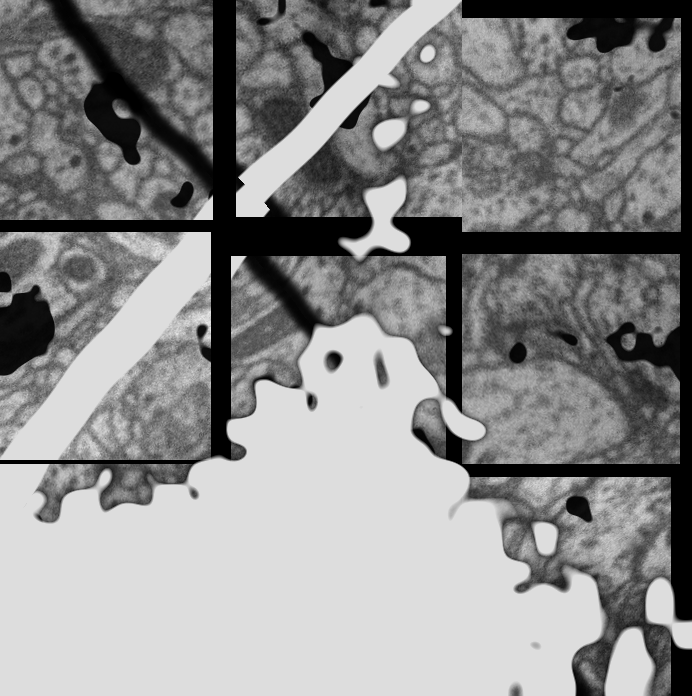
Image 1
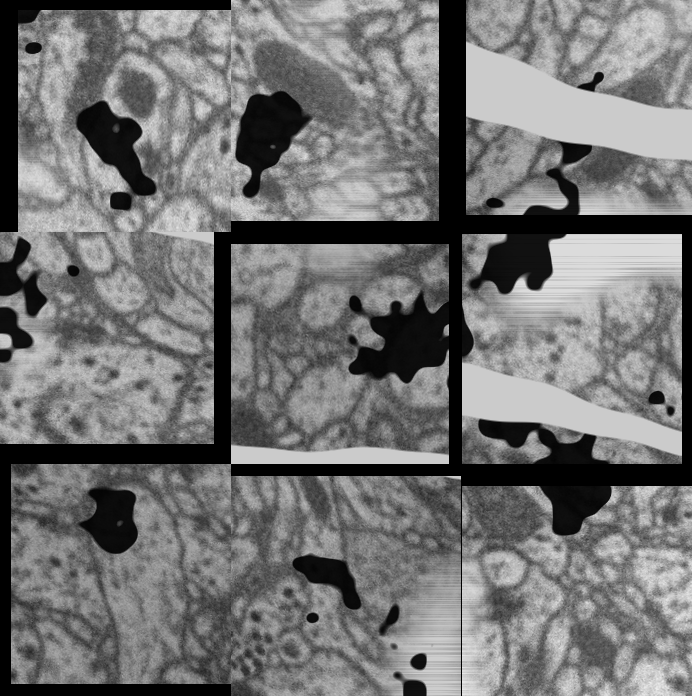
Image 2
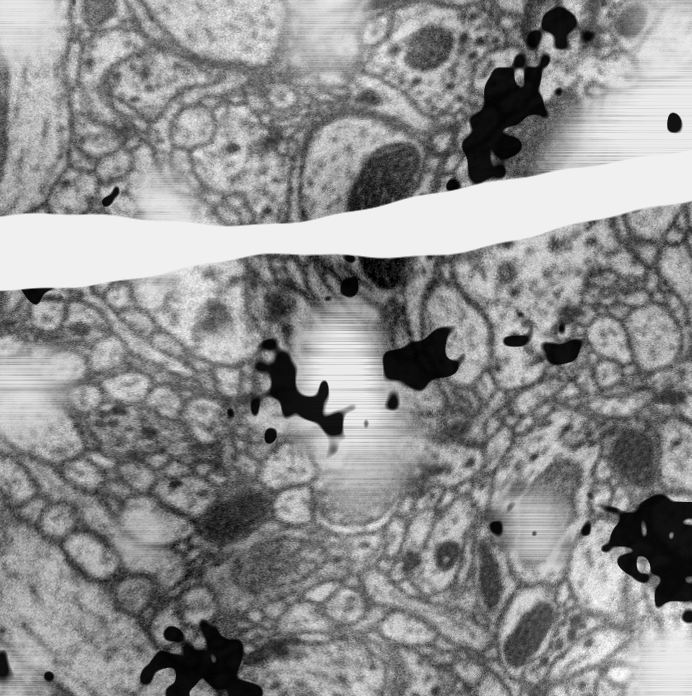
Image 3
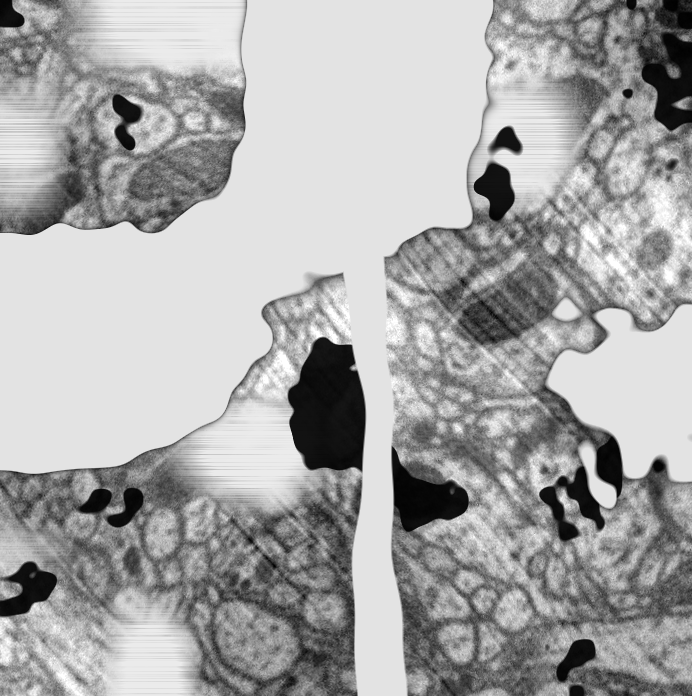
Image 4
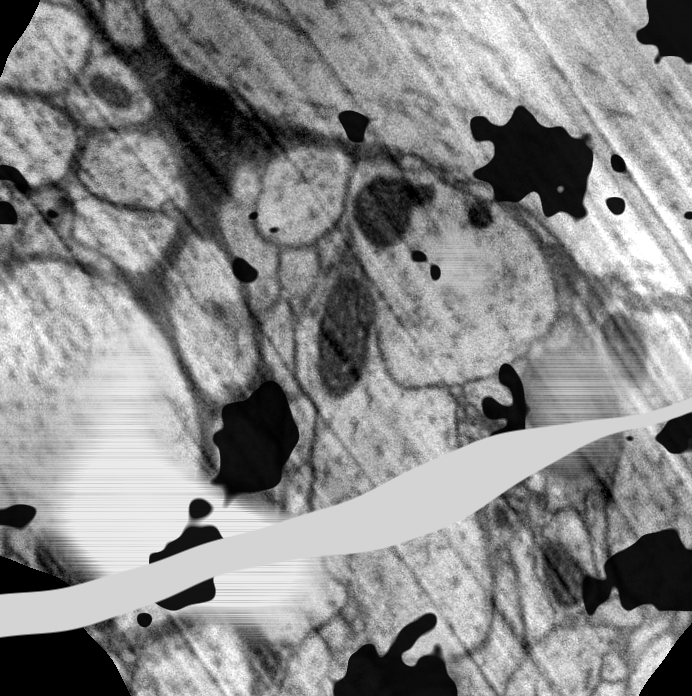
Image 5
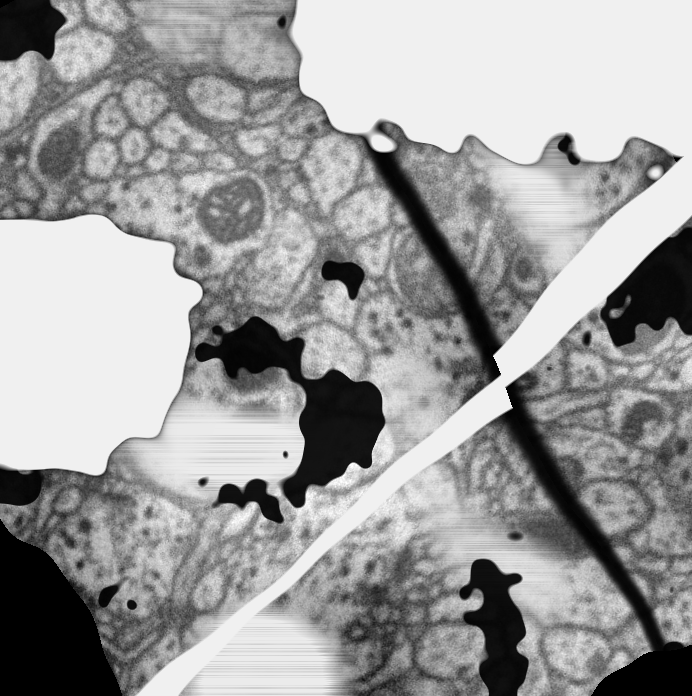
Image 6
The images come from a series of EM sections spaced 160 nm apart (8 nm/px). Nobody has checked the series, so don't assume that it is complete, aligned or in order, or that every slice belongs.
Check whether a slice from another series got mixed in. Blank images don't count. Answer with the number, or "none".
5

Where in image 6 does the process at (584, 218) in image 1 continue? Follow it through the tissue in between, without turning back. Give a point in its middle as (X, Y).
(207, 595)

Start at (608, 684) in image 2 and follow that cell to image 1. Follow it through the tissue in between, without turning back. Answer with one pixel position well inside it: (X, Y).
(431, 155)

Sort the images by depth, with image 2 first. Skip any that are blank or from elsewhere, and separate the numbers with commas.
2, 1, 6, 4, 3

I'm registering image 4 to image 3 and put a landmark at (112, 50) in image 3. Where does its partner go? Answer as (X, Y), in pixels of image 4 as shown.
(639, 567)

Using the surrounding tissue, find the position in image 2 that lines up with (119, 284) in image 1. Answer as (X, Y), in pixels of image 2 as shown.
(313, 605)

